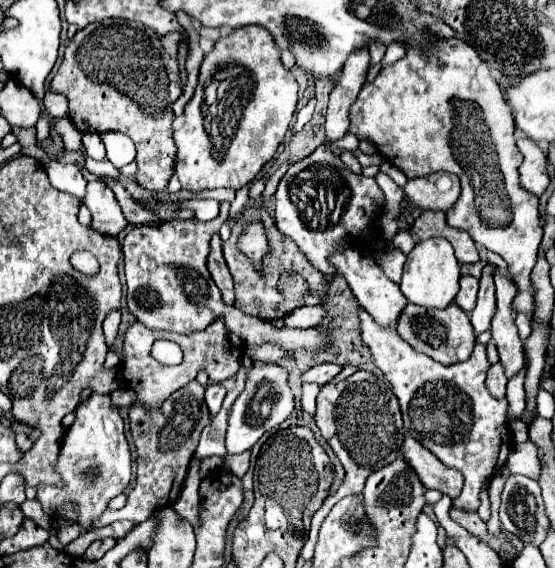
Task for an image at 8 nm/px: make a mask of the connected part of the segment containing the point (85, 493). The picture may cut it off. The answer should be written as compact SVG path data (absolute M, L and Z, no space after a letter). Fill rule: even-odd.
M93 392L87 400L77 404L75 420L61 438L55 470L63 478L63 486L57 488L41 484L37 486L35 498L41 502L45 514L51 518L55 518L65 508L63 504L57 504L57 500L75 502L73 512L77 514L77 522L79 526L87 528L93 520L101 518L109 502L127 488L131 480L131 462L133 460L129 442L125 438L125 424L117 406L111 402L109 396Z

